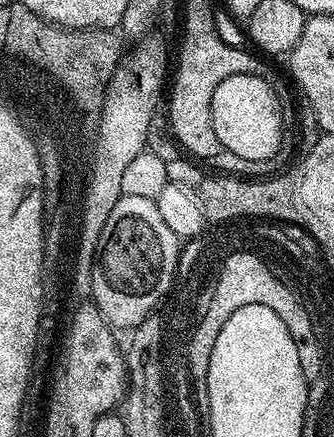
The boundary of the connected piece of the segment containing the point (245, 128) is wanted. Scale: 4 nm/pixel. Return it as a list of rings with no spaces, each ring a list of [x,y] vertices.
[[[232,74],[212,94],[212,130],[216,130],[219,145],[227,152],[249,160],[271,159],[281,146],[283,107],[275,85],[267,77]]]

